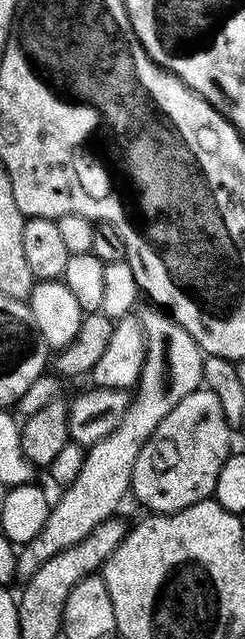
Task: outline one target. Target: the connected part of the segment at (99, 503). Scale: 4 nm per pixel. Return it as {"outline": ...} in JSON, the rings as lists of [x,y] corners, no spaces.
{"outline":[[[147,306],[138,312],[138,319],[144,331],[144,361],[140,383],[134,389],[125,416],[117,428],[89,447],[84,454],[82,470],[74,482],[63,489],[60,501],[52,504],[46,518],[46,526],[29,544],[19,549],[16,557],[16,575],[20,578],[33,576],[50,558],[62,553],[67,547],[81,542],[96,526],[117,515],[116,507],[129,495],[134,474],[134,461],[138,450],[158,430],[162,418],[186,398],[186,394],[196,391],[204,383],[204,358],[206,353],[178,326],[167,312]]]}

